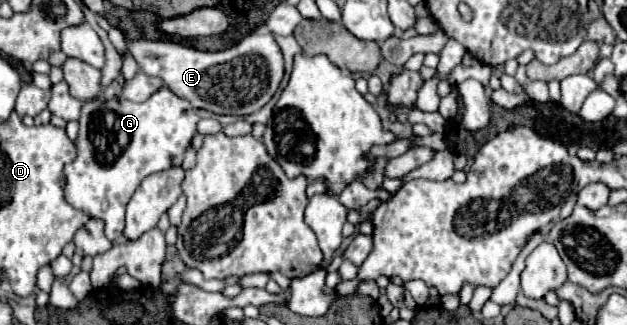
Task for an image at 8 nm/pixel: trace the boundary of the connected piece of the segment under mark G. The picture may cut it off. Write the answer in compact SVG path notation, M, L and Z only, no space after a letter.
M161 86L147 102L131 102L131 100L109 100L109 102L95 102L89 100L83 104L81 118L79 118L79 136L75 140L77 146L77 158L65 166L65 198L75 208L87 212L91 218L99 218L105 222L105 234L109 240L117 240L123 234L125 224L125 206L133 192L139 188L143 178L169 170L175 166L181 166L187 148L191 146L191 138L197 132L197 122L201 118L197 116L195 108L175 96L167 86Z

